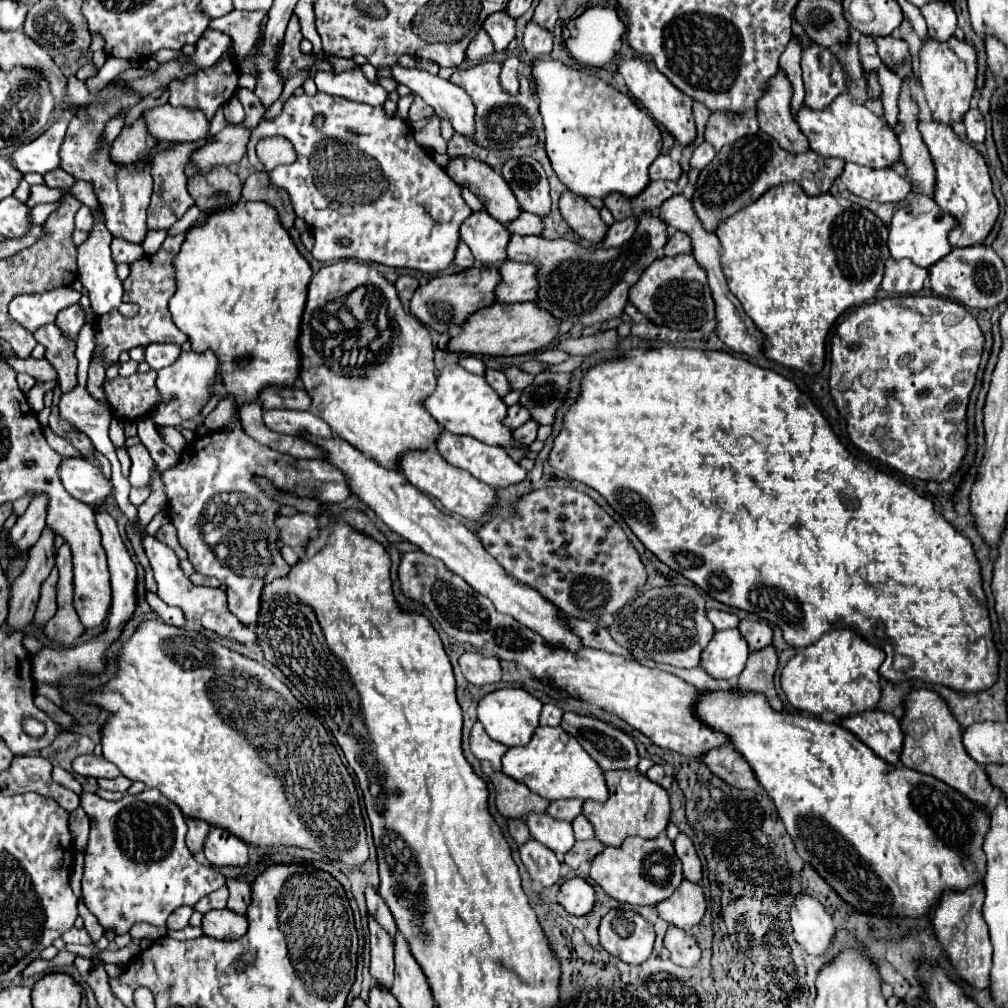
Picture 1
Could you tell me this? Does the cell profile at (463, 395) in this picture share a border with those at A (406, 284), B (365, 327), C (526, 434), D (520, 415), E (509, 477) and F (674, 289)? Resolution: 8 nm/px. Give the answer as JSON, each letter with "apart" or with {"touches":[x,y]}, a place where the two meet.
{"A":"apart","B":{"touches":[426,409]},"C":{"touches":[515,440]},"D":{"touches":[504,419]},"E":{"touches":[474,438]},"F":"apart"}

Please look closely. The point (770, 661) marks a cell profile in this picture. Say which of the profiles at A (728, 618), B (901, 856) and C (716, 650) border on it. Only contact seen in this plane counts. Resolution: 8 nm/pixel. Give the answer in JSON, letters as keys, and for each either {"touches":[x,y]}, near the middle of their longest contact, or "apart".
{"A":"apart","B":{"touches":[763,695]},"C":{"touches":[743,668]}}

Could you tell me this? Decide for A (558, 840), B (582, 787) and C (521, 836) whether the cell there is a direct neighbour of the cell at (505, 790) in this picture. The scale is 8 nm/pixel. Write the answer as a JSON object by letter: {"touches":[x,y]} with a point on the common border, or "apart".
{"A":{"touches":[535,813]},"B":{"touches":[526,786]},"C":{"touches":[516,818]}}

